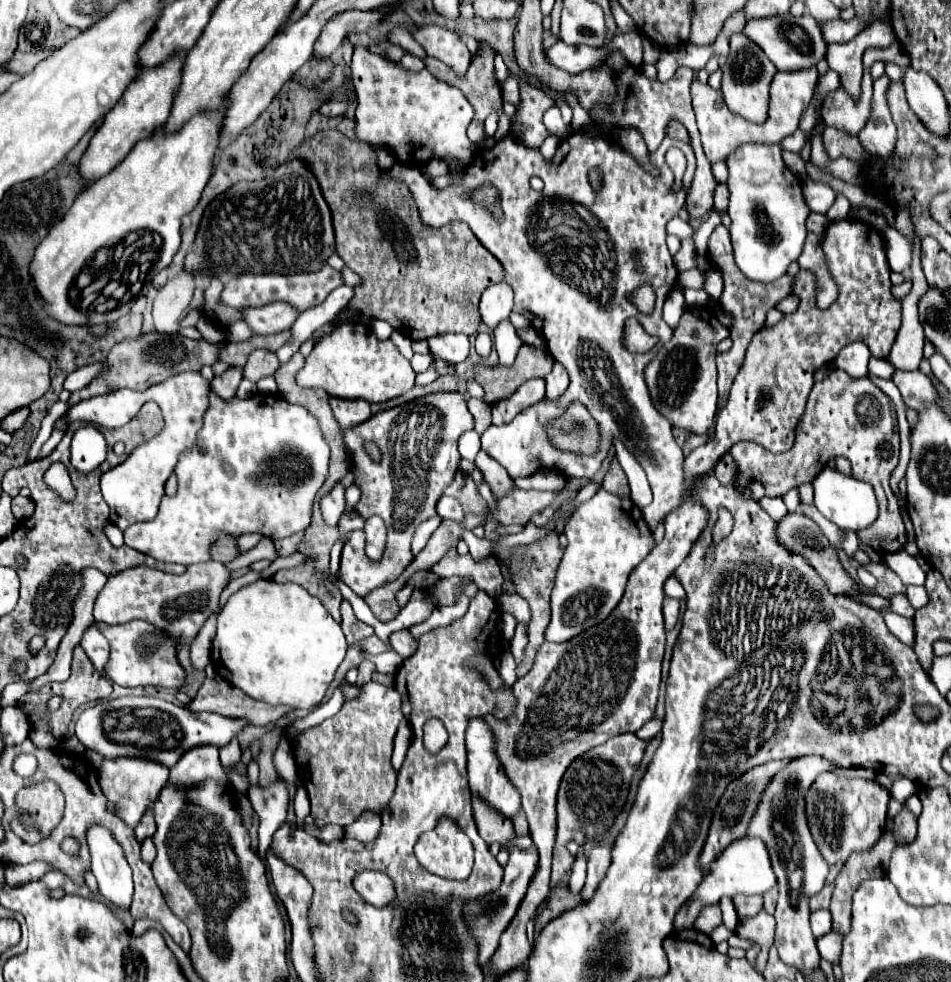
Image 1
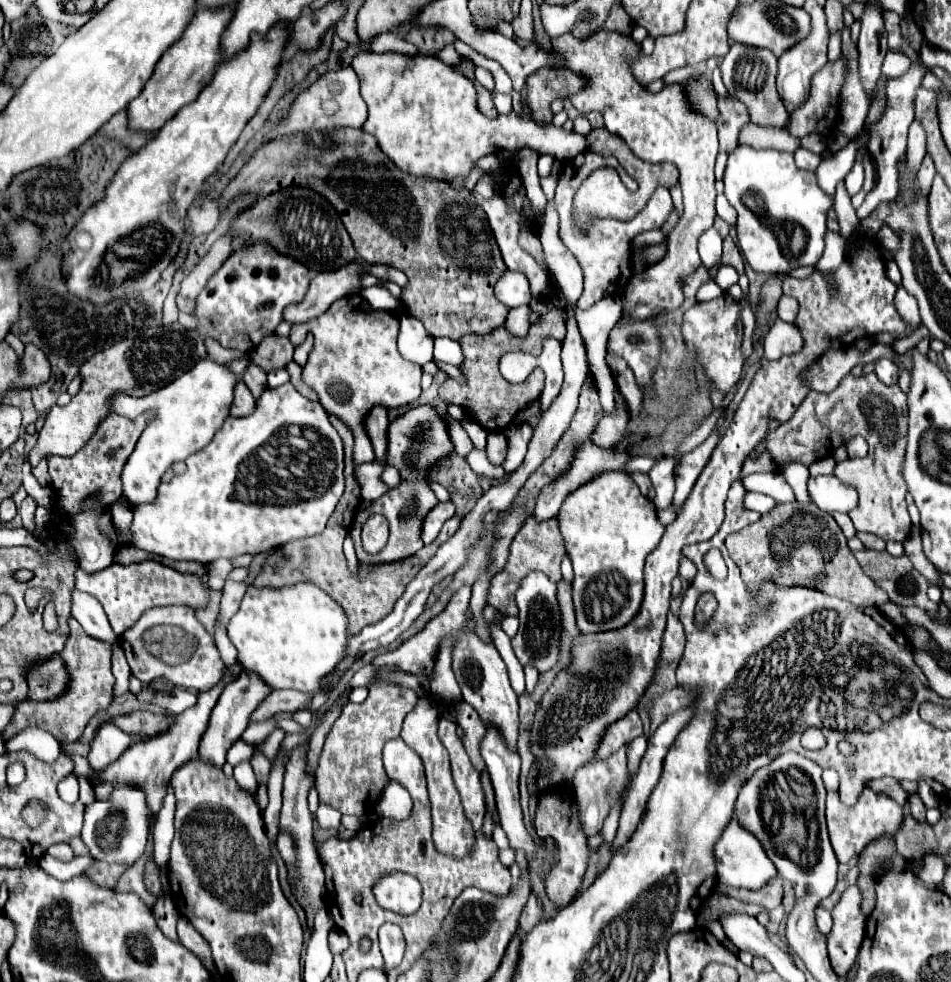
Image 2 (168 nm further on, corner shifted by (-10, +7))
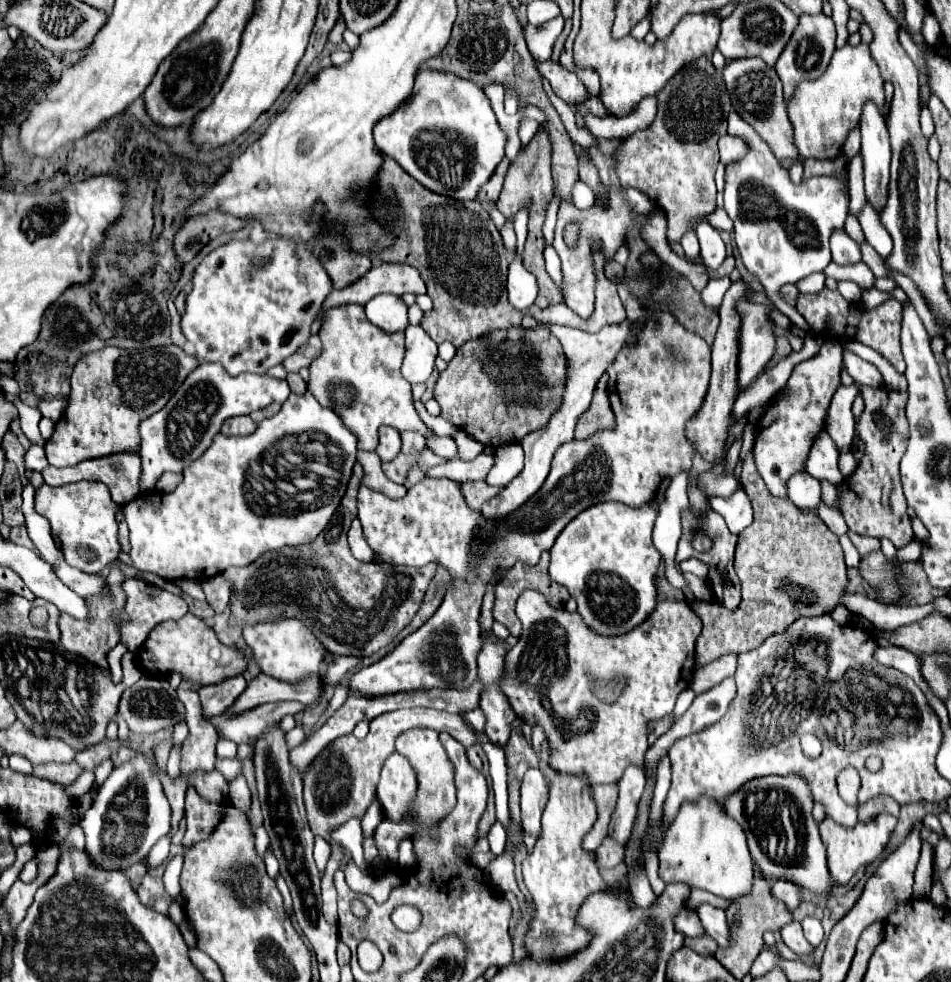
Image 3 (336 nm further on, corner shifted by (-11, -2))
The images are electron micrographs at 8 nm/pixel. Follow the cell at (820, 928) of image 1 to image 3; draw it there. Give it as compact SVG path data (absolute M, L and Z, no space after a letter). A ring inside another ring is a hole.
M806 917L806 919L802 921L802 927L804 927L804 937L806 937L814 947L818 947L820 941L824 939L824 929L822 929L820 921L814 919L814 917Z

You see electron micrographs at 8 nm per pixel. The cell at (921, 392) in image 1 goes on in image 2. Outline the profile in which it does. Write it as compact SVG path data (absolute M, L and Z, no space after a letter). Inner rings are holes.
M887 358L877 360L877 364L875 364L875 374L877 374L877 378L879 378L881 382L885 382L885 384L895 384L895 382L899 380L899 368L897 368L891 360L887 360Z

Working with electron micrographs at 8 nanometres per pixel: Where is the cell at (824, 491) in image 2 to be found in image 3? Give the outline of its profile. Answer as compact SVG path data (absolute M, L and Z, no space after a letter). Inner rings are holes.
M808 473L792 475L792 479L788 479L788 483L786 483L786 491L788 491L788 499L798 509L816 511L816 507L822 501L820 499L820 481L812 479L812 475L808 475Z

